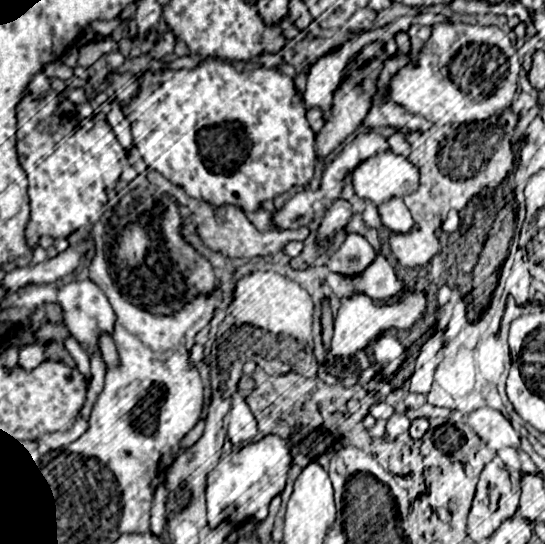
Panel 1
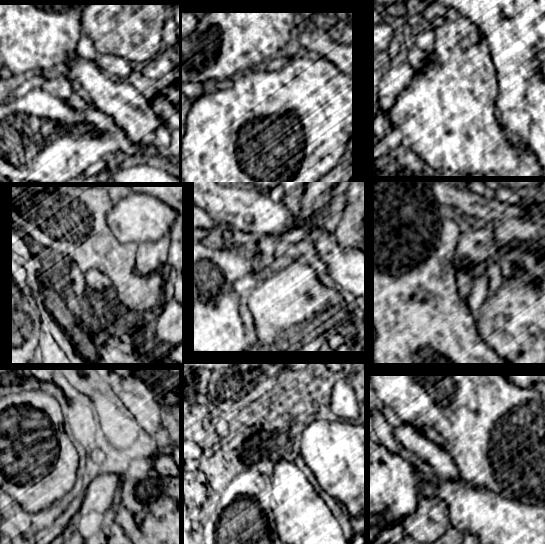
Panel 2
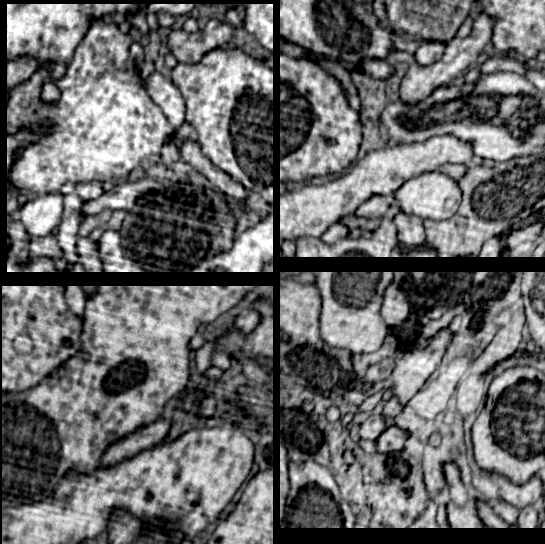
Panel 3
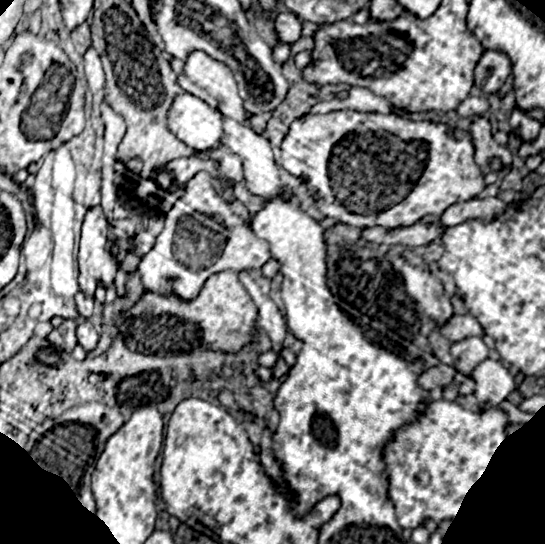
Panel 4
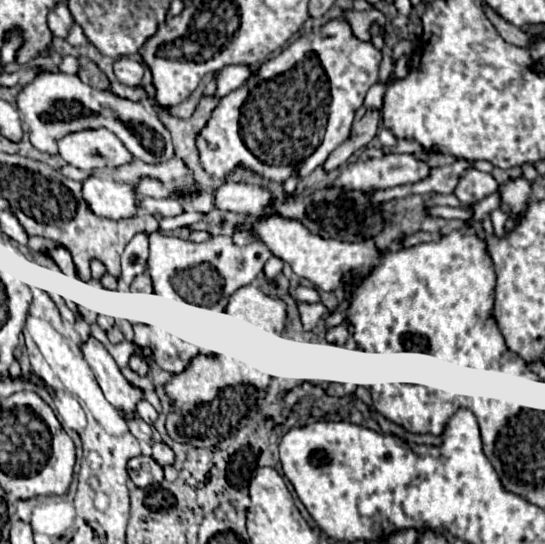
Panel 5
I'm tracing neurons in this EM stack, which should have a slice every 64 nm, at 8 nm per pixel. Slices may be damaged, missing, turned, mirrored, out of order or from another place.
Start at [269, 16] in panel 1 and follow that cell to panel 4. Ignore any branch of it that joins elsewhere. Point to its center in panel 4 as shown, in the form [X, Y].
[385, 8]

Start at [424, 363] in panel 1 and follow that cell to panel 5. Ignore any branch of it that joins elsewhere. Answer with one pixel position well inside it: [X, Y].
[117, 391]

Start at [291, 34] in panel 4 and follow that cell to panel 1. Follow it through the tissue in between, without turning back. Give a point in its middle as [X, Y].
[362, 21]

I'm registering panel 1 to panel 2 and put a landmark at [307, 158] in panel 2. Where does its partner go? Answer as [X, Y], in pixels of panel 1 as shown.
[192, 164]

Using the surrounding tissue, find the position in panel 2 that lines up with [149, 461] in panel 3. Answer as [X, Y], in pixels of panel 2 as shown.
[403, 461]

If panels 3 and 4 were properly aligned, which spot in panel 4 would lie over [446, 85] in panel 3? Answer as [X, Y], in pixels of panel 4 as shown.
[257, 33]

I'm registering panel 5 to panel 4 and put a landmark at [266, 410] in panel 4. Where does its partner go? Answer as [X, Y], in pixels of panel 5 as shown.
[354, 397]

